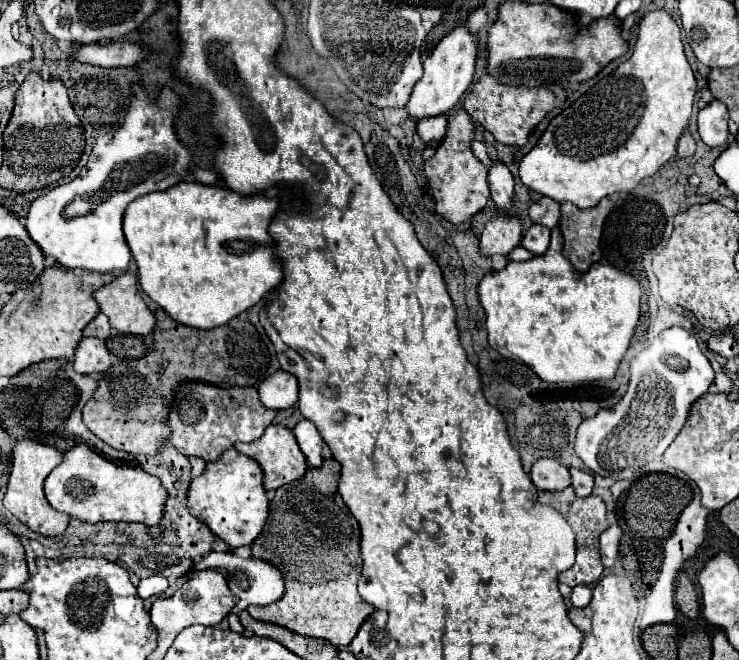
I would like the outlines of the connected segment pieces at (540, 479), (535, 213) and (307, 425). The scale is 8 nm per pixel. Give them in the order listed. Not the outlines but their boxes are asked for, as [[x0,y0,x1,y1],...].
[[530,459,570,491],[530,197,560,229],[292,421,324,469]]

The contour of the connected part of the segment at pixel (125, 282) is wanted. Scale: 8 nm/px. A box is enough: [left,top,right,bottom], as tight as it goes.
[94,273,154,335]

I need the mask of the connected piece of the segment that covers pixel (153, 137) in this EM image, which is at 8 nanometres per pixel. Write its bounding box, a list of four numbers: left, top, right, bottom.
[26,85,194,273]

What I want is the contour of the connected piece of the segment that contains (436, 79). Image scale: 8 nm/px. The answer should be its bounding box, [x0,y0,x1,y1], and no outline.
[406,25,478,119]

